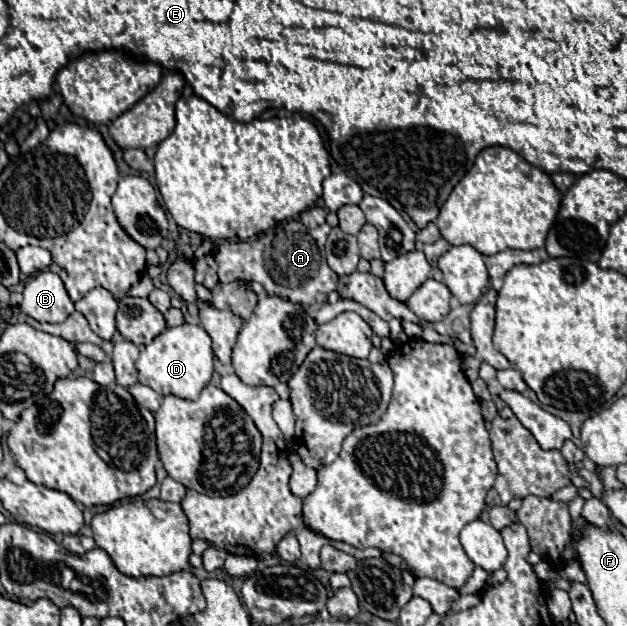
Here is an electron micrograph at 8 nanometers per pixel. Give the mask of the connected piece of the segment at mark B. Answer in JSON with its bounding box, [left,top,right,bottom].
[20,270,74,324]

